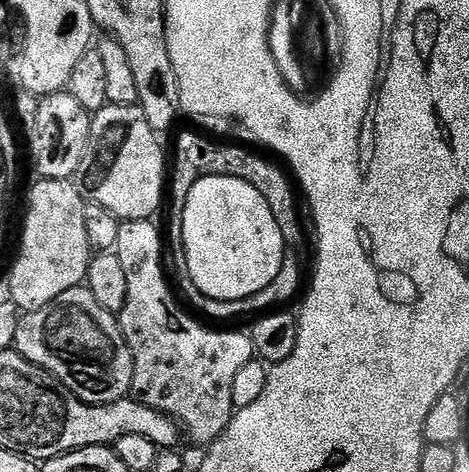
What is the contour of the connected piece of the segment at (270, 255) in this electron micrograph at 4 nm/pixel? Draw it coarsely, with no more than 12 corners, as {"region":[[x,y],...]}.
{"region":[[207,177],[178,219],[202,295],[258,295],[284,271],[262,191]]}

